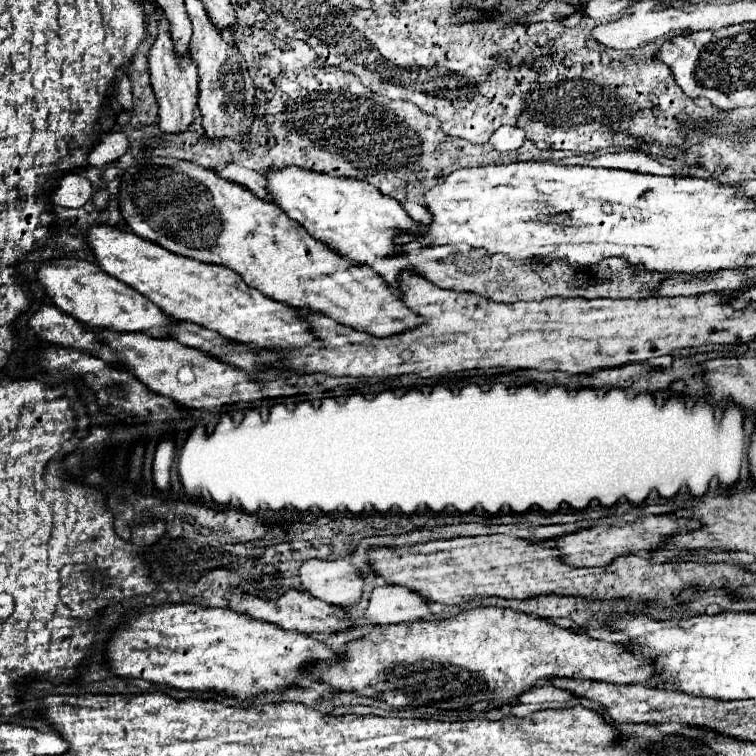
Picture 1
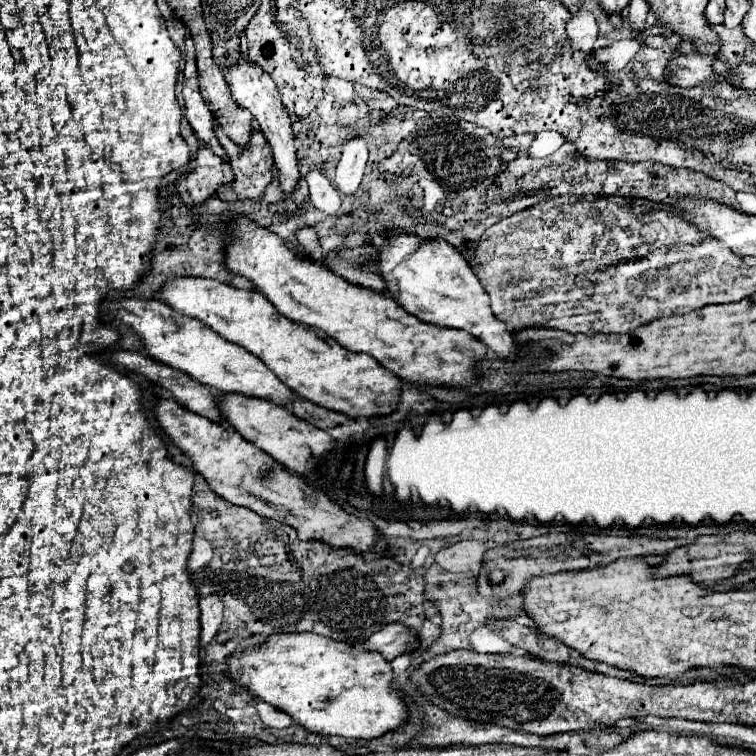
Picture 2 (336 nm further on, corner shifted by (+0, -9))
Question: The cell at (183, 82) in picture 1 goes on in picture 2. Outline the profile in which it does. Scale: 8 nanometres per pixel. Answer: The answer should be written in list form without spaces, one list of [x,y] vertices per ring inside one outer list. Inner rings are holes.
[[[199,143],[195,169],[177,183],[177,191],[183,203],[187,207],[193,207],[193,205],[201,205],[209,197],[215,197],[219,187],[231,185],[233,181],[235,181],[235,175],[229,163],[215,157],[213,151],[203,147],[203,143]]]

